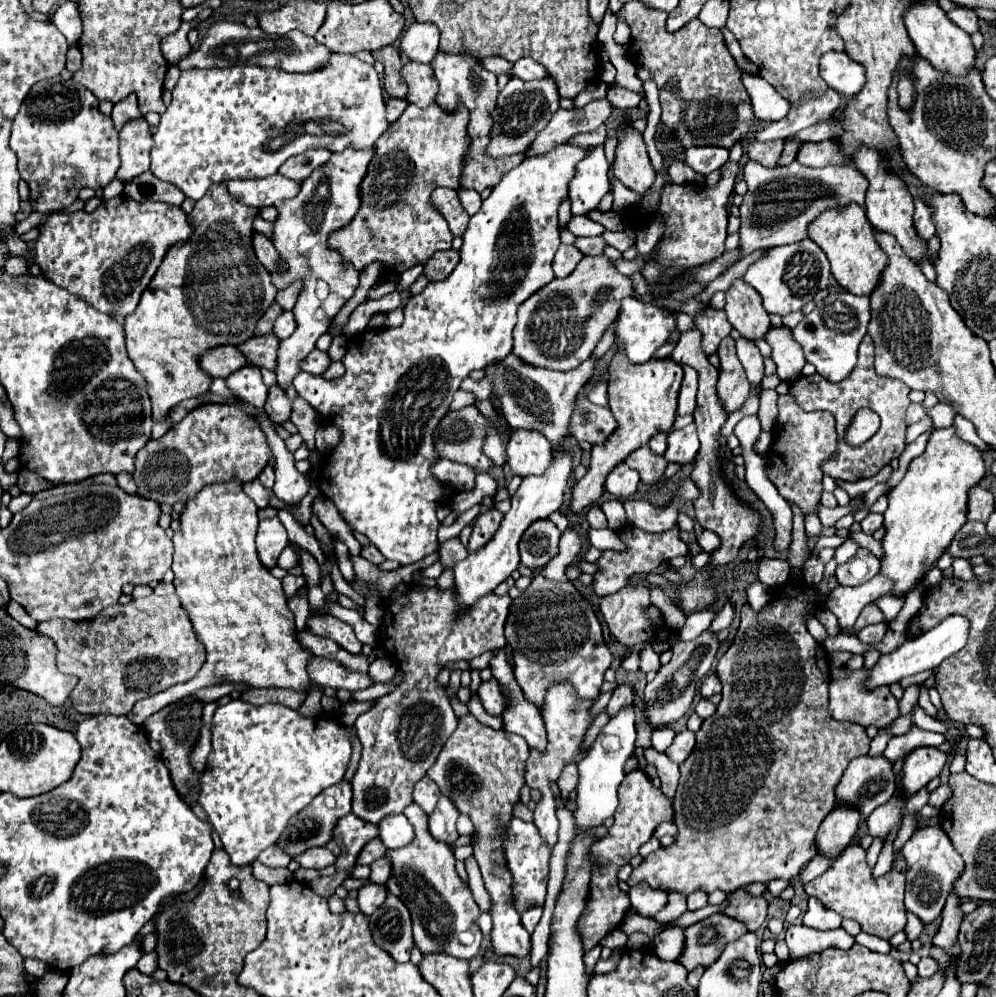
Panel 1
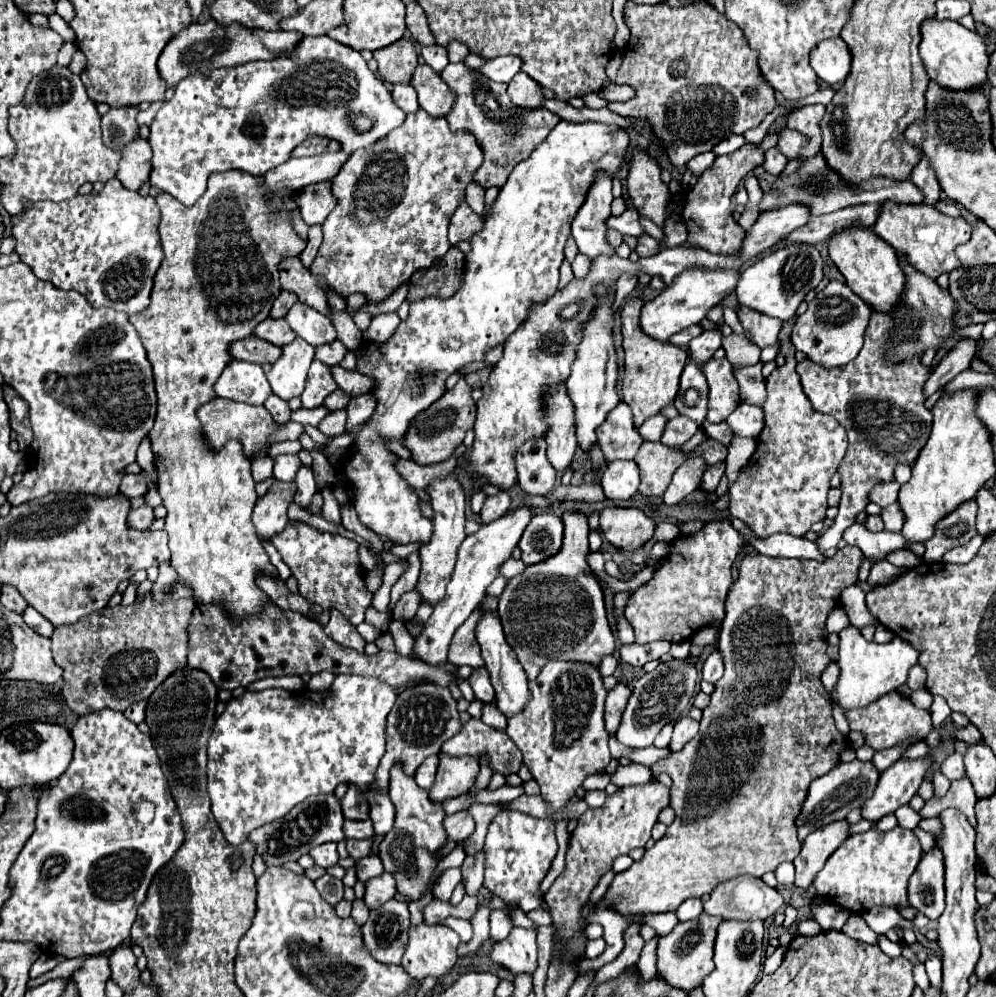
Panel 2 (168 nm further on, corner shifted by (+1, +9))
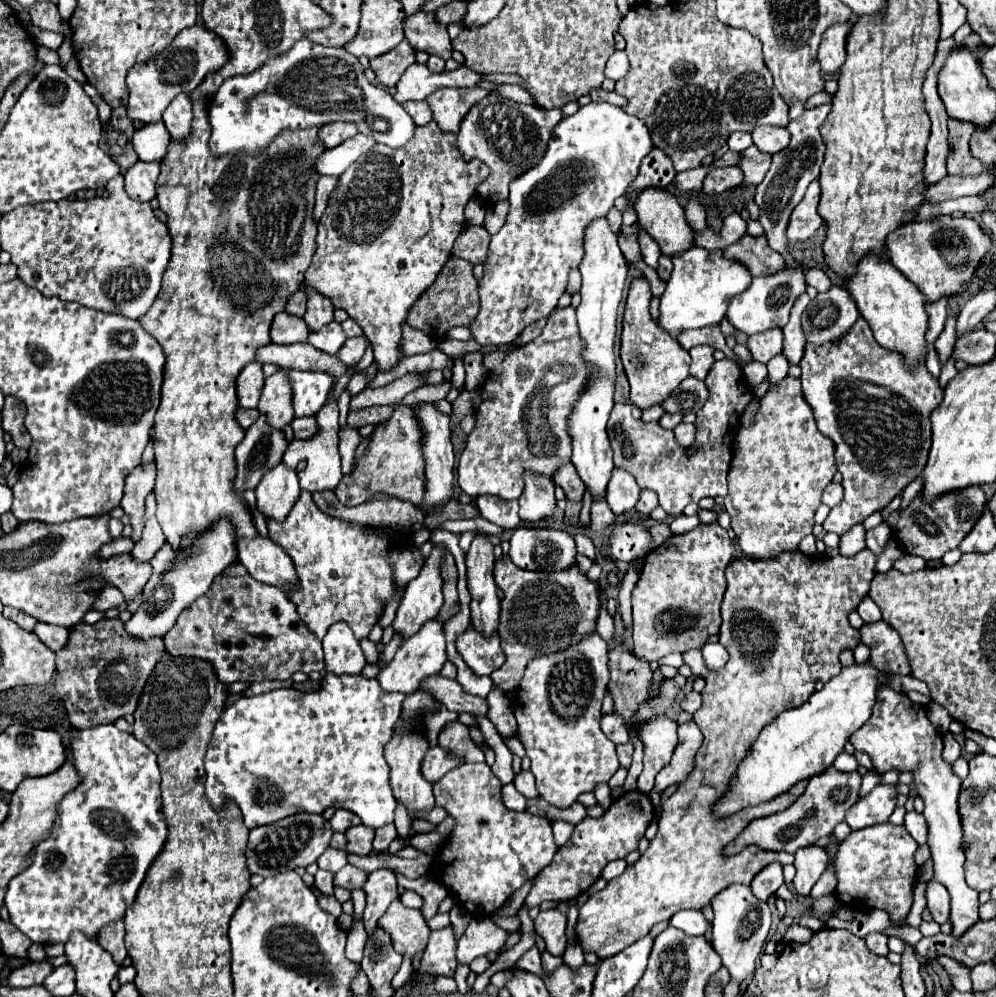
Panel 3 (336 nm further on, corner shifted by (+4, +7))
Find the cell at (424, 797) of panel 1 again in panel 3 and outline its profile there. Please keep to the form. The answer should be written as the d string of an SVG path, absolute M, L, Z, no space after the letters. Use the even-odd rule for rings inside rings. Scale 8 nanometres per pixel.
M435 747L435 749L427 751L427 755L421 763L421 773L429 783L435 783L453 767L455 767L455 761L441 747Z

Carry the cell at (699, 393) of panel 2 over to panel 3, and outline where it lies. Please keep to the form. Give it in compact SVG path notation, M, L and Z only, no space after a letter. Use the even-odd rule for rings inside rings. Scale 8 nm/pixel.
M687 377L681 381L681 385L671 393L671 397L663 403L663 409L667 413L697 413L709 397L709 391L703 381L695 377Z

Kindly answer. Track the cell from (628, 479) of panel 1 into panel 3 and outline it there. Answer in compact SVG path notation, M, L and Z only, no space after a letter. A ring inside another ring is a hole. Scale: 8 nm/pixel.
M615 467L607 485L607 495L605 495L611 511L615 515L629 511L631 507L635 507L639 493L641 493L641 487L637 485L635 477L627 473L625 469Z

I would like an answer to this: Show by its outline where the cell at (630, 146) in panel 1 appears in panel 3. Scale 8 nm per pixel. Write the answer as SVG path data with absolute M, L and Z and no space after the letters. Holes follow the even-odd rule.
M647 187L637 195L633 209L639 217L641 229L645 229L659 243L663 253L673 257L673 253L681 253L683 249L689 249L693 245L693 229L685 221L683 207L677 203L675 195L671 195L669 191L661 187Z

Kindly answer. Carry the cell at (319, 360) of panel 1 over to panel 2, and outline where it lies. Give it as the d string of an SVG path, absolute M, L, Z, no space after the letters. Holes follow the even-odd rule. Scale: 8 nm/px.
M336 339L336 341L330 343L330 345L318 347L318 349L316 349L316 359L322 361L322 363L326 363L326 365L340 365L346 353L348 353L346 345Z

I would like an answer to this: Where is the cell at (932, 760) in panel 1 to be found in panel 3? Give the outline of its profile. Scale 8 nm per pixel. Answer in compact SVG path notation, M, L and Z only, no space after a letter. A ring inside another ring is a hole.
M879 783L871 793L861 797L847 813L845 821L851 829L865 829L877 823L885 823L897 807L897 785Z

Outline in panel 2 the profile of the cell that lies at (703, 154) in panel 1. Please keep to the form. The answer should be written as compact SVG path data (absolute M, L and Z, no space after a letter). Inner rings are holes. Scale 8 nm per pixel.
M730 135L728 139L724 139L722 143L718 143L718 147L714 147L716 155L728 155L732 151L736 151L738 147L742 147L746 143L744 135Z

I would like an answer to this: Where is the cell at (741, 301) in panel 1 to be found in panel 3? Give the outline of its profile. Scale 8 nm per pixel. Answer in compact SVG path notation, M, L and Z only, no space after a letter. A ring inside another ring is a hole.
M769 329L769 331L759 333L759 335L749 335L747 347L749 347L755 361L767 363L771 357L781 353L783 333L781 333L781 329Z

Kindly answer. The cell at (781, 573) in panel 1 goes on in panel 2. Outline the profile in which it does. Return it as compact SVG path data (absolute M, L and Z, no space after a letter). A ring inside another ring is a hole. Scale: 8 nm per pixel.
M710 521L694 535L682 535L674 539L664 557L660 569L652 579L640 585L626 605L626 619L632 623L636 643L650 641L688 641L698 629L724 619L724 599L732 585L730 569L734 559L744 546L749 546L730 521Z

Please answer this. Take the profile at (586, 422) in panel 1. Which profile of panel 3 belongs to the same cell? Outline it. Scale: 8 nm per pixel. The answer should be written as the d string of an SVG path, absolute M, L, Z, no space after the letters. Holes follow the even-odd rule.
M731 359L715 361L705 385L709 389L709 399L697 413L697 435L693 445L687 449L679 447L673 431L665 431L659 423L633 419L631 405L627 403L615 403L607 423L615 467L627 469L637 479L639 487L653 489L659 495L659 505L673 517L681 515L687 503L697 503L703 497L727 495L733 433L739 431L743 409L753 399L751 389L747 389L743 383L741 369Z

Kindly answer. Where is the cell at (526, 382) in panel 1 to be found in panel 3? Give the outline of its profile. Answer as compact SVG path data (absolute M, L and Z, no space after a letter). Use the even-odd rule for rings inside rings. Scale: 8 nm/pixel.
M571 463L561 465L561 467L553 473L553 479L563 487L563 491L567 493L569 499L579 501L579 499L583 497L585 485L583 485L581 477L575 473L575 465L571 465Z

